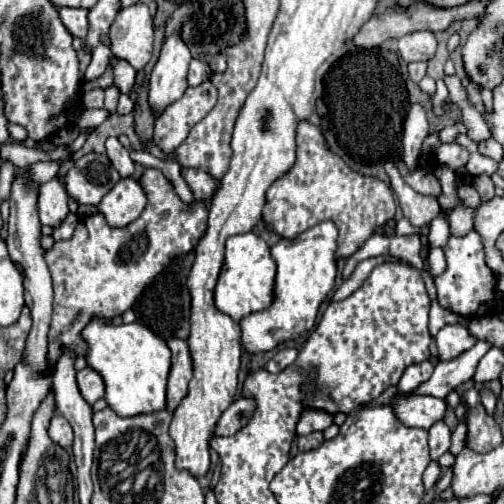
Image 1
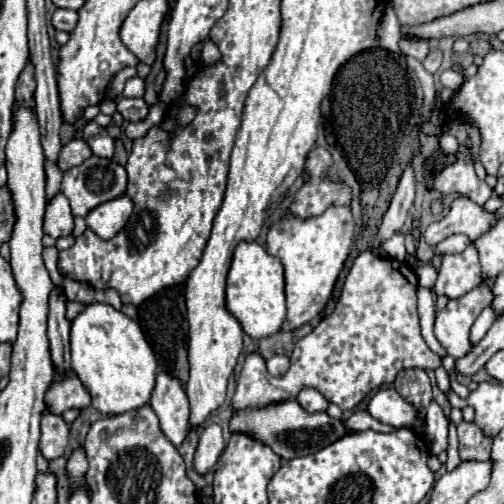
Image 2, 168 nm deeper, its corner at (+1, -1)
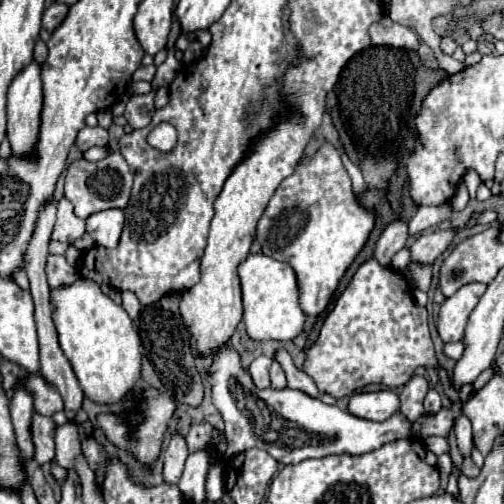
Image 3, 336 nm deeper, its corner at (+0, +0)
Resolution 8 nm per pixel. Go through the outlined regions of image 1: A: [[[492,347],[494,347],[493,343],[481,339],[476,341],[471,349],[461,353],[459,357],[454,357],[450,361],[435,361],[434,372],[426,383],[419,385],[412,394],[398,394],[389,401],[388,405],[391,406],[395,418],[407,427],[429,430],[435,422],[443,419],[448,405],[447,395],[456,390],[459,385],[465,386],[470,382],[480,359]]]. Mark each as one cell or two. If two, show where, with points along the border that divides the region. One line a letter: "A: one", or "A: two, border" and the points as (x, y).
A: two, border (413, 393), (430, 394), (445, 400)

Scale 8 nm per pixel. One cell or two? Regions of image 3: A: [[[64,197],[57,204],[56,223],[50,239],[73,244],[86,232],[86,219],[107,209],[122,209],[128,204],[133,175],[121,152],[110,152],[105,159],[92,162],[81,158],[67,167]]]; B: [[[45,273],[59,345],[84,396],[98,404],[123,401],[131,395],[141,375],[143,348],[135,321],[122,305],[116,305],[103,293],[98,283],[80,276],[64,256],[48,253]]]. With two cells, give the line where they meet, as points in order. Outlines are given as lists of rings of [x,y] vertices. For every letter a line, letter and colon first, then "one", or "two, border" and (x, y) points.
A: two, border (64, 198), (71, 203), (73, 211), (85, 220)
B: two, border (79, 276), (68, 284), (61, 284), (55, 288), (50, 288)

